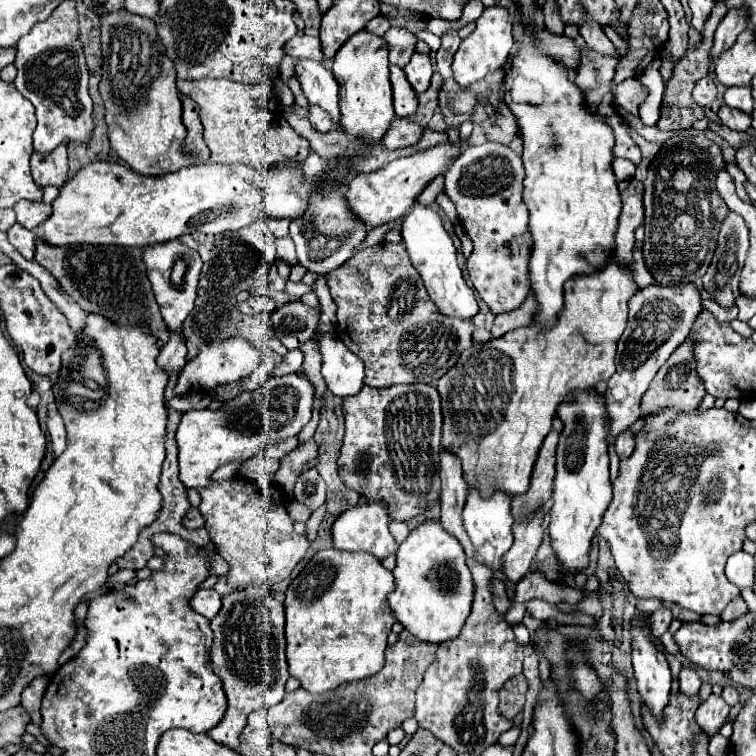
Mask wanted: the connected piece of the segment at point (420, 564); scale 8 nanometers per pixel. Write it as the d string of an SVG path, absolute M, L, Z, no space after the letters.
M427 519L415 527L409 537L397 549L397 565L393 569L395 591L389 595L389 605L395 619L417 639L429 643L443 643L445 639L455 639L471 611L473 601L473 579L465 563L465 551L461 543L441 525L439 519Z

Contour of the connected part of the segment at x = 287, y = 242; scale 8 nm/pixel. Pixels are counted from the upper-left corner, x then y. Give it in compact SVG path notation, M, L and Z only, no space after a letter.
M289 237L277 239L277 257L281 257L283 261L287 261L289 265L297 265L297 259L295 259L295 247L293 247L293 241L291 241Z

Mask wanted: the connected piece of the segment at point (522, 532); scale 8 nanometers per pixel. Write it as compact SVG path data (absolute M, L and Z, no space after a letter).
M541 511L539 515L533 515L533 519L527 521L517 521L513 525L513 533L515 533L515 543L513 547L503 555L503 577L505 581L517 585L523 575L529 571L537 547L541 545L543 539L543 527L541 527Z

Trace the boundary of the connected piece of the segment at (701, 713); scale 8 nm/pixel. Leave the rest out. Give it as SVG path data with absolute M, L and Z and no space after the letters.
M711 693L709 699L699 705L699 709L695 713L695 719L707 735L715 735L721 729L721 725L725 723L725 719L729 715L729 709L731 707L723 701L721 695Z

